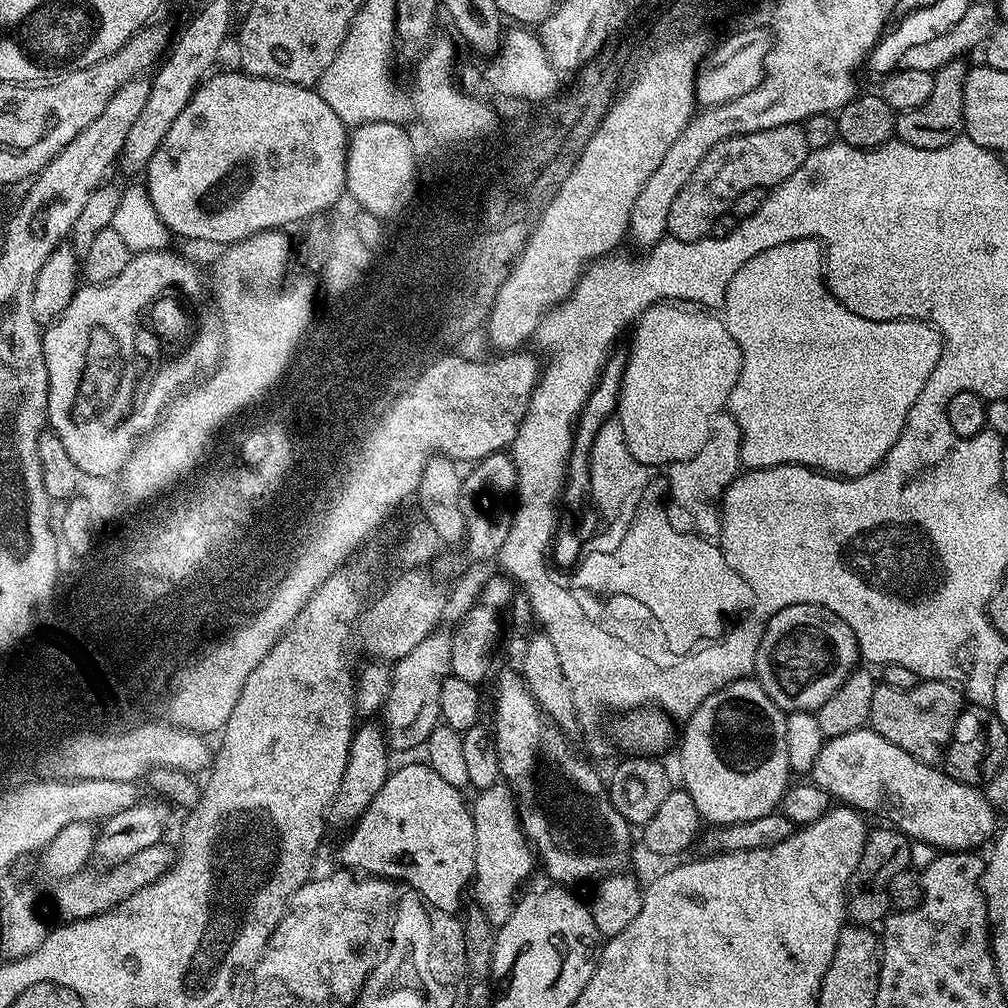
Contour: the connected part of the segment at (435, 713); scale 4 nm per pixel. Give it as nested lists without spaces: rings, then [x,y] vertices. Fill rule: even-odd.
[[[441,626],[426,638],[422,638],[422,642],[418,642],[418,646],[414,646],[414,650],[410,650],[401,660],[395,661],[391,669],[392,688],[383,703],[382,724],[386,729],[387,743],[393,749],[401,748],[404,752],[411,748],[419,749],[430,738],[437,724],[441,723],[442,682],[452,670],[452,632],[446,628]]]

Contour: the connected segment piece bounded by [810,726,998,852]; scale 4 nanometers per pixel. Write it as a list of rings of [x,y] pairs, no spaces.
[[[868,726],[842,734],[841,737],[825,739],[812,767],[810,780],[826,790],[833,801],[855,808],[857,812],[869,817],[881,816],[884,819],[881,821],[887,822],[893,829],[903,832],[913,841],[928,844],[937,850],[966,852],[979,849],[979,844],[987,845],[993,839],[998,828],[998,813],[980,788],[959,784],[939,767],[923,764],[918,758],[906,754],[906,750],[894,746],[894,742],[886,742],[886,738],[882,738]]]

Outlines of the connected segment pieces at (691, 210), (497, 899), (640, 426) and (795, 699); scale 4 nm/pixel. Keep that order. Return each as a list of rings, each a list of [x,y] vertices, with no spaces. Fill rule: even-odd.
[[[800,124],[774,126],[770,130],[758,130],[754,134],[731,136],[714,146],[698,162],[698,170],[690,174],[686,186],[678,190],[674,206],[670,206],[668,232],[677,240],[694,242],[703,240],[711,233],[714,222],[722,214],[732,211],[738,194],[755,188],[777,188],[802,162],[806,162],[810,149],[806,146],[806,134]]]
[[[497,782],[477,796],[480,797],[470,804],[474,822],[474,879],[470,888],[476,891],[475,907],[484,912],[492,925],[499,926],[510,918],[521,891],[520,883],[531,874],[532,864],[534,868],[534,853],[520,828],[511,788]]]
[[[656,302],[647,309],[637,321],[633,329],[634,336],[629,341],[629,359],[623,374],[621,382],[621,390],[618,396],[618,404],[616,417],[624,418],[624,426],[626,426],[626,434],[628,434],[628,443],[632,448],[632,452],[644,462],[662,462],[662,460],[674,460],[674,458],[686,458],[692,456],[698,446],[704,443],[704,437],[711,432],[712,422],[718,413],[721,413],[728,403],[730,392],[734,388],[734,384],[738,380],[738,374],[741,373],[741,348],[734,341],[733,335],[723,324],[719,317],[712,317],[712,314],[702,310],[690,309],[686,310],[684,306],[673,304],[670,302]]]
[[[795,604],[794,606],[786,606],[786,610],[782,610],[778,614],[774,614],[768,619],[768,624],[764,627],[764,632],[760,636],[760,645],[756,651],[756,666],[754,669],[754,679],[762,686],[762,690],[766,690],[766,694],[770,698],[770,702],[774,702],[774,706],[778,706],[783,712],[811,712],[815,713],[818,708],[823,706],[823,703],[831,698],[839,687],[846,682],[849,675],[858,668],[858,663],[861,659],[860,647],[856,644],[856,635],[850,630],[850,626],[846,626],[846,622],[842,622],[842,618],[834,615],[831,607],[825,606],[819,608],[813,604]]]

